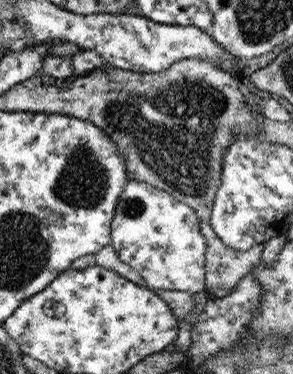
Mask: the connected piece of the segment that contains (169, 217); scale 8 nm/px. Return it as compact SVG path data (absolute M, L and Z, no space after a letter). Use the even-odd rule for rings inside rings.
M129 179L119 197L110 228L110 244L119 259L137 271L147 289L177 290L191 294L206 291L205 252L207 239L201 233L200 219L183 201L145 182Z

